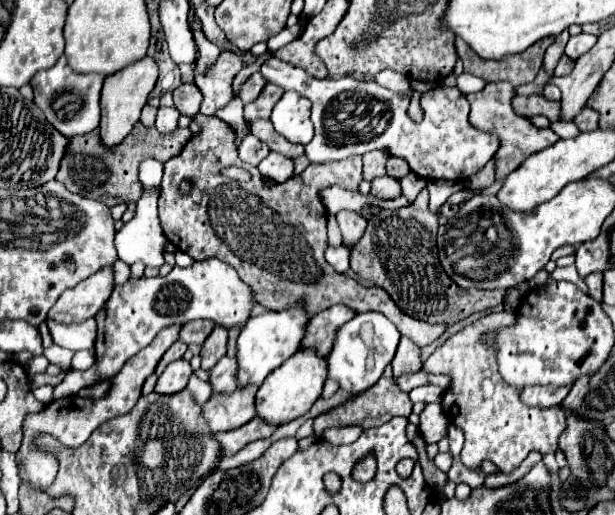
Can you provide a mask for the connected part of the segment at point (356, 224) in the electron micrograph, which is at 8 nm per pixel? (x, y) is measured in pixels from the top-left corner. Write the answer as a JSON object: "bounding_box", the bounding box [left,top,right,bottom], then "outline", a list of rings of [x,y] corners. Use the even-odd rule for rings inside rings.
{"bounding_box":[336,210,368,250],"outline":[[[348,210],[338,212],[336,220],[338,220],[338,226],[344,236],[344,246],[350,250],[362,238],[368,222],[364,218],[360,218],[358,212],[348,212]]]}

